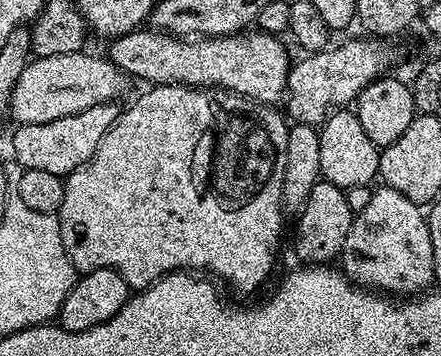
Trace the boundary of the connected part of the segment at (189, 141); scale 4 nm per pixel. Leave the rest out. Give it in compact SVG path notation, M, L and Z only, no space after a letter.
M158 84L142 94L129 109L122 111L117 121L103 134L95 154L83 166L75 169L70 176L64 177L65 189L61 206L55 215L59 222L59 234L63 238L63 250L73 264L73 271L84 274L91 270L110 268L118 272L129 284L130 289L140 290L154 284L168 272L200 270L212 274L218 281L226 280L241 292L253 292L268 276L277 260L277 247L281 244L281 174L279 171L279 148L273 145L273 136L257 120L249 116L232 116L225 108L246 107L243 96L224 90L202 90L187 88L184 84Z

